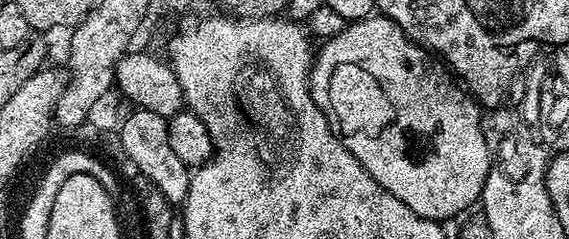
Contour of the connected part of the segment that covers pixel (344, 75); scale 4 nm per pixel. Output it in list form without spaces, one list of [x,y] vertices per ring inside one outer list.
[[[369,16],[349,21],[342,32],[338,32],[333,38],[325,38],[319,43],[312,60],[312,72],[308,76],[308,88],[312,92],[313,100],[318,108],[328,117],[329,122],[338,131],[344,147],[378,180],[390,196],[398,196],[410,212],[418,212],[420,218],[434,218],[437,220],[452,220],[463,210],[468,210],[472,205],[481,201],[486,184],[486,176],[491,166],[491,156],[488,153],[486,140],[483,138],[481,124],[482,110],[475,98],[467,89],[450,73],[449,67],[439,57],[433,56],[419,42],[413,42],[408,33],[394,20],[383,16]]]

